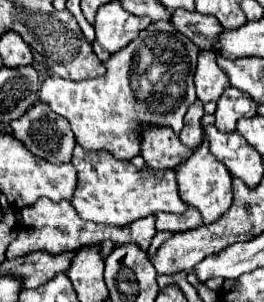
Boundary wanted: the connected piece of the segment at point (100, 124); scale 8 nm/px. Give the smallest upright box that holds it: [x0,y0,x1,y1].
[39,21,199,161]

